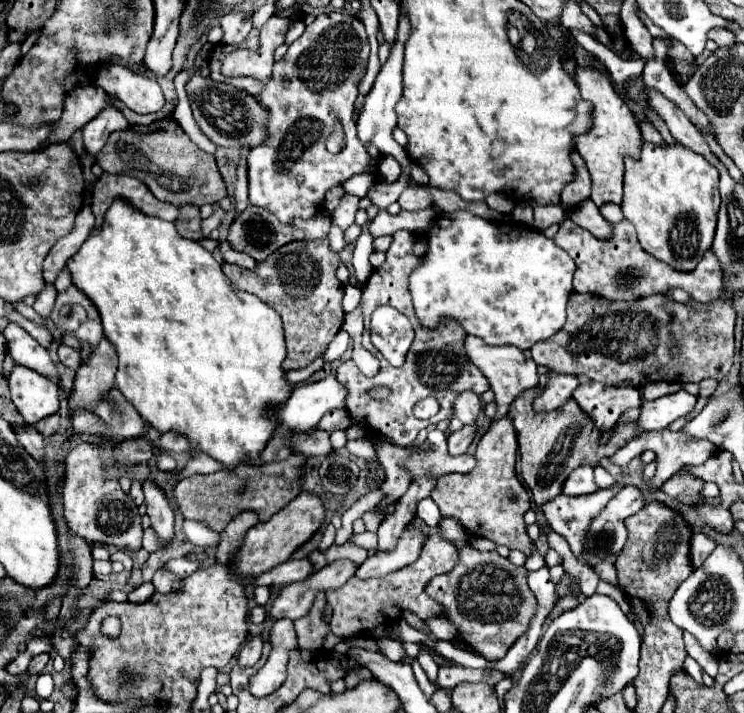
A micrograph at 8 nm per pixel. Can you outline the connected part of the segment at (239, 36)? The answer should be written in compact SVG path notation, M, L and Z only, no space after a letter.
M230 9L228 13L224 13L220 17L220 25L224 29L222 43L226 43L226 45L238 45L238 43L242 43L246 39L246 35L252 29L250 13L240 11L240 9Z

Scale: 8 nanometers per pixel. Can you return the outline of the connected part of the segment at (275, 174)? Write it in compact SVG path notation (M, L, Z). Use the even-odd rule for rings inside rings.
M330 11L320 13L316 19L312 19L306 25L302 37L298 37L288 47L288 53L274 63L272 79L258 95L262 103L270 109L270 139L266 139L266 143L262 143L260 147L250 149L248 153L248 191L252 205L266 207L286 225L292 225L296 219L312 219L316 213L322 211L324 195L330 187L342 185L348 177L352 177L354 173L362 173L368 167L370 155L366 147L362 147L362 143L358 141L354 123L354 99L358 95L358 83L366 73L368 51L370 45L364 23L356 15ZM336 123L340 123L344 129L344 147L340 153L330 153L326 149L326 139Z

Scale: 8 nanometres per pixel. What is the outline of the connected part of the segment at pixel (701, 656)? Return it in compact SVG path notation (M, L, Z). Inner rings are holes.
M684 633L684 643L686 643L688 655L690 655L708 675L714 677L714 675L718 673L718 665L720 665L718 657L716 657L714 653L709 653L703 649L702 645L696 643L694 635L690 635L690 633Z

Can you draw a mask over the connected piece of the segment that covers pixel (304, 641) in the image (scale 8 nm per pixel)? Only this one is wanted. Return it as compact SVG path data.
M320 591L316 595L316 601L306 617L300 617L294 621L296 633L298 633L298 645L300 649L322 649L324 637L330 633L330 623L324 619L324 593Z

